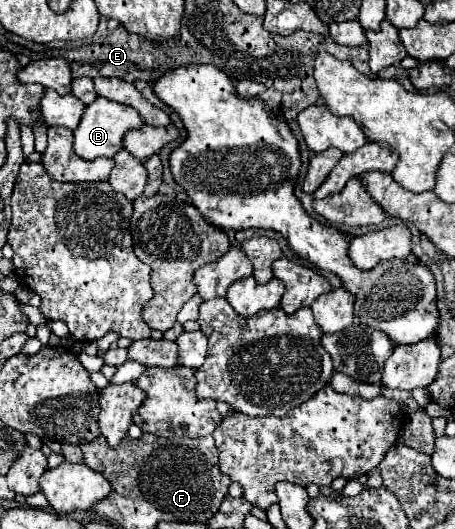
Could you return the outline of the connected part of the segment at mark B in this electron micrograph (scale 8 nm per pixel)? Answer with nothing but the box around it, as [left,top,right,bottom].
[73,97,143,161]

